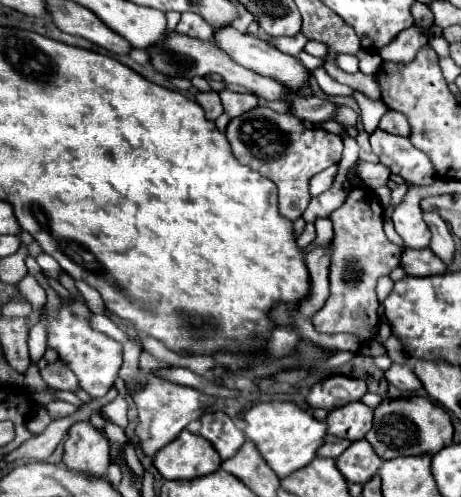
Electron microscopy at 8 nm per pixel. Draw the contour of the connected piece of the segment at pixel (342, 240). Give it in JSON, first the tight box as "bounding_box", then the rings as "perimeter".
{"bounding_box":[312,186,402,342],"perimeter":[[[352,186],[344,204],[330,214],[330,220],[334,226],[334,238],[330,242],[330,296],[324,308],[312,316],[312,324],[318,332],[348,332],[358,336],[360,342],[370,342],[370,332],[380,324],[380,304],[374,292],[376,282],[400,266],[402,248],[392,244],[382,230],[384,210],[372,188]]]}

